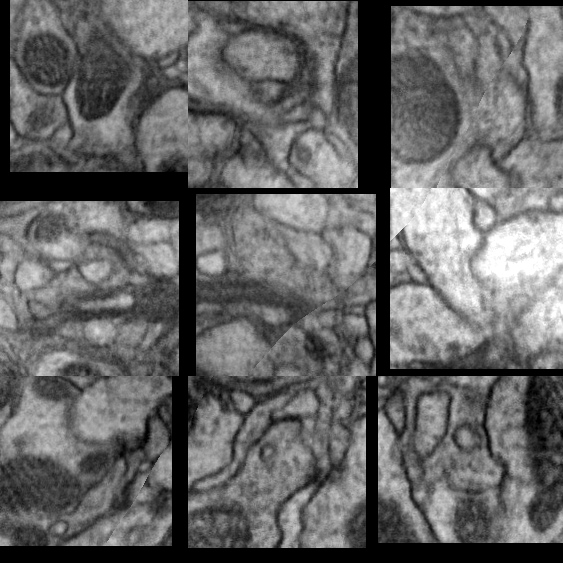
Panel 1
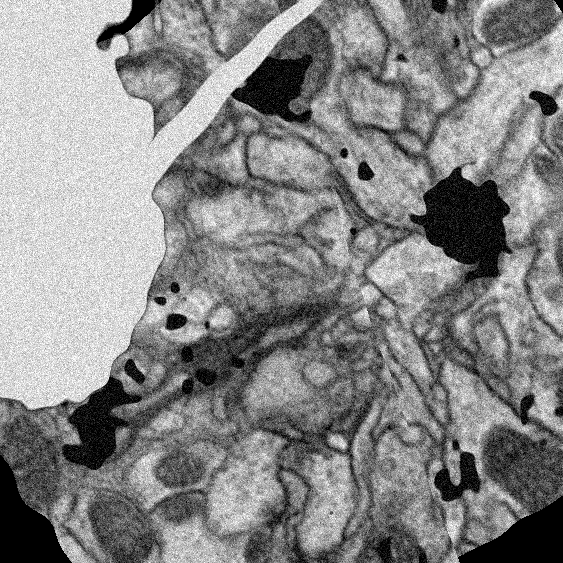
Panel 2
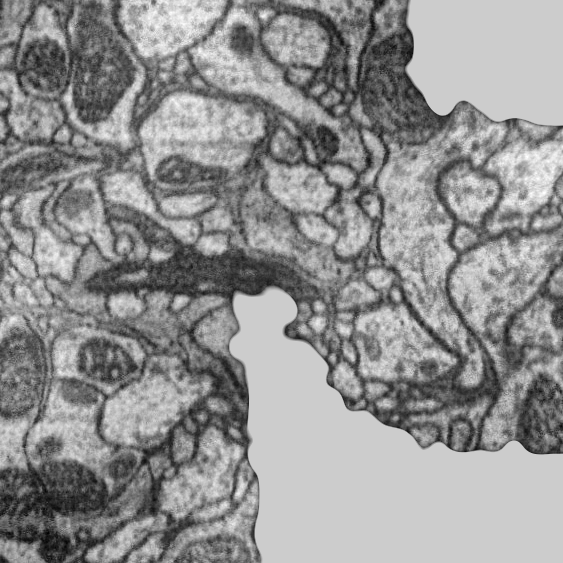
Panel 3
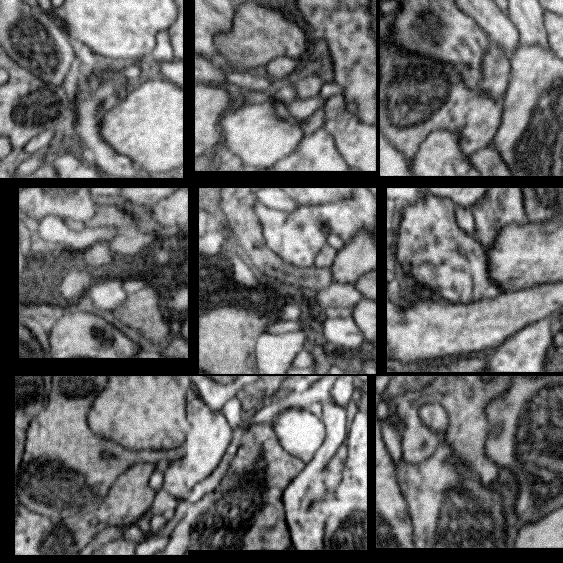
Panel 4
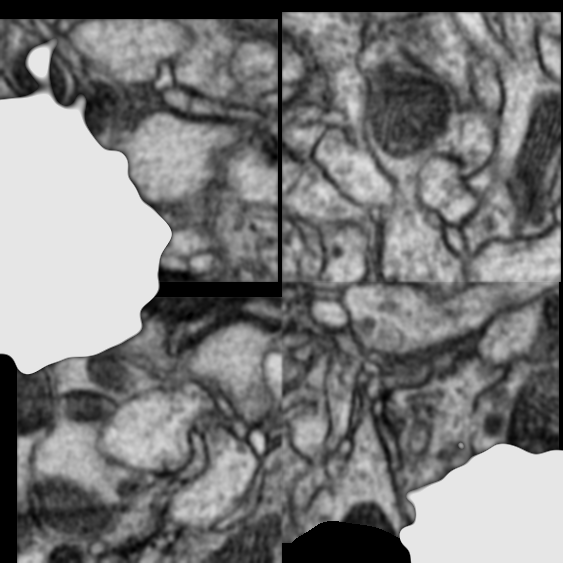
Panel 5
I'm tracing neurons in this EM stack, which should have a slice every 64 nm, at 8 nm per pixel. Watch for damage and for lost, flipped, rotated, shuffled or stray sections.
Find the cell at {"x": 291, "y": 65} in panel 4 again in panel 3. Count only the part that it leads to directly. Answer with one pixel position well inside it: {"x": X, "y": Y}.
{"x": 301, "y": 76}

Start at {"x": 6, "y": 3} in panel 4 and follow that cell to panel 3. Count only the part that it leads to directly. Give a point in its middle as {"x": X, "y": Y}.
{"x": 43, "y": 59}

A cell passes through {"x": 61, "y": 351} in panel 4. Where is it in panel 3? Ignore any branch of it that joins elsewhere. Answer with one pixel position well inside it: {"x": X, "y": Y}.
{"x": 104, "y": 360}

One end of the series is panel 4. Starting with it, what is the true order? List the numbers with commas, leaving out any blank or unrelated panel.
4, 5, 2, 1, 3

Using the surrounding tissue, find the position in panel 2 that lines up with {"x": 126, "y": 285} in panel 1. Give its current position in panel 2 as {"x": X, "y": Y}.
{"x": 172, "y": 366}

